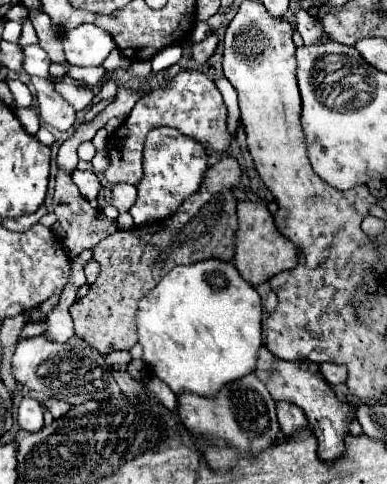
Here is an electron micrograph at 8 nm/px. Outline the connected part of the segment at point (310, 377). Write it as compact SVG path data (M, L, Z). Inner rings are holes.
M261 347L255 373L265 383L265 387L269 389L269 393L275 401L281 399L287 403L295 403L297 407L303 409L303 413L309 421L309 427L319 443L319 449L317 449L319 459L331 463L331 461L341 459L345 453L345 437L349 433L349 421L355 419L355 413L351 411L351 407L347 403L343 403L335 397L329 383L317 371L319 371L317 363L309 363L309 361L297 363L297 361L277 359L273 353L269 353L265 347Z

